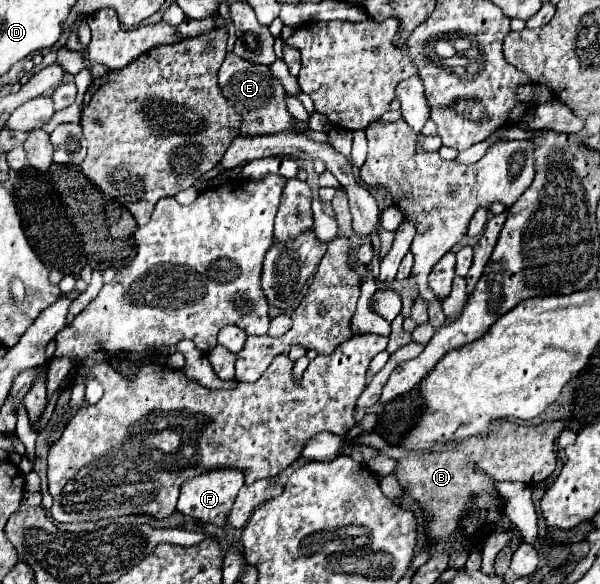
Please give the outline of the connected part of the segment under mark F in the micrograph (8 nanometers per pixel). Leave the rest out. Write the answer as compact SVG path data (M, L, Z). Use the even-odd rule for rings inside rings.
M239 470L207 472L181 486L177 510L195 520L223 526L241 486L243 474Z

